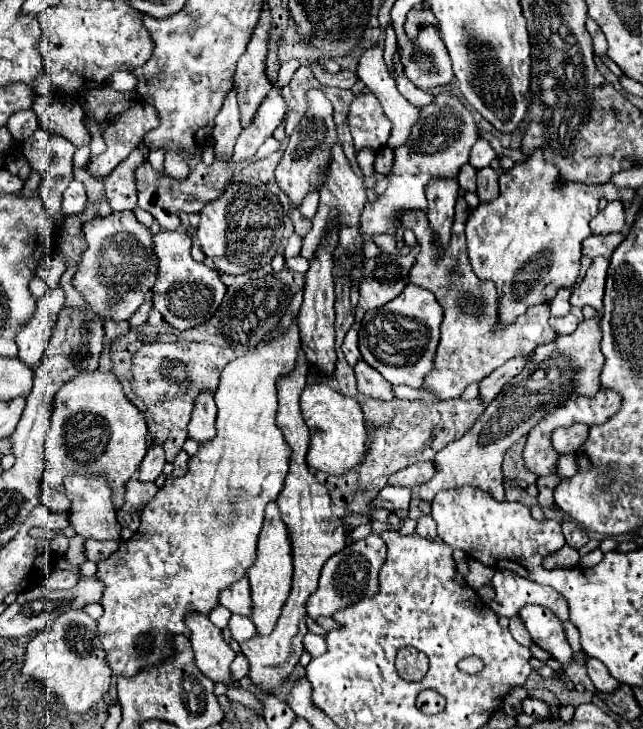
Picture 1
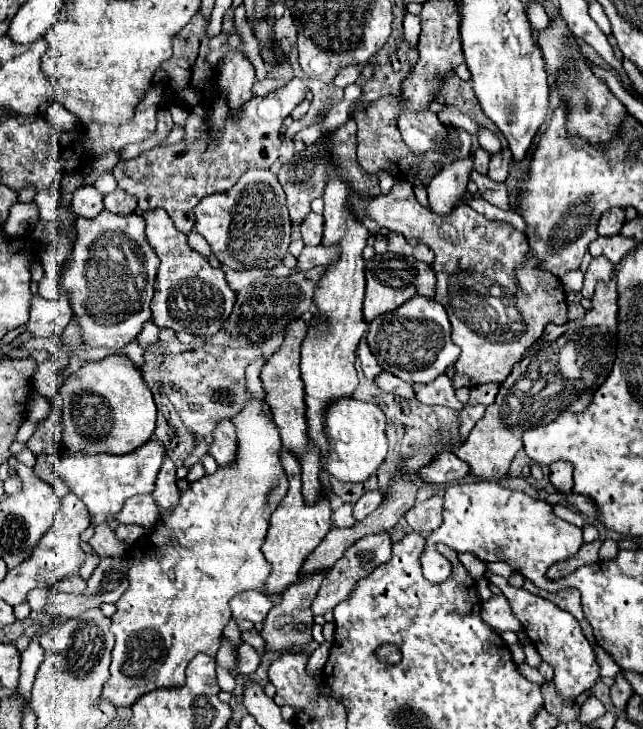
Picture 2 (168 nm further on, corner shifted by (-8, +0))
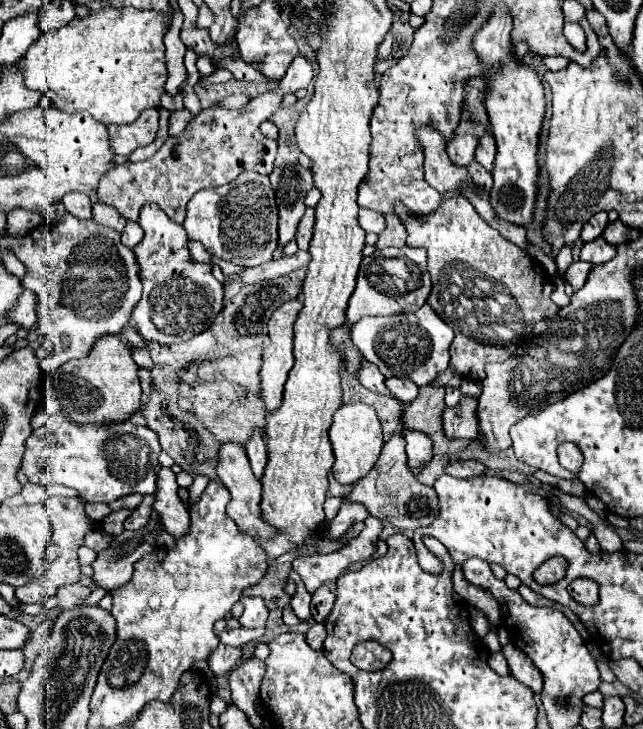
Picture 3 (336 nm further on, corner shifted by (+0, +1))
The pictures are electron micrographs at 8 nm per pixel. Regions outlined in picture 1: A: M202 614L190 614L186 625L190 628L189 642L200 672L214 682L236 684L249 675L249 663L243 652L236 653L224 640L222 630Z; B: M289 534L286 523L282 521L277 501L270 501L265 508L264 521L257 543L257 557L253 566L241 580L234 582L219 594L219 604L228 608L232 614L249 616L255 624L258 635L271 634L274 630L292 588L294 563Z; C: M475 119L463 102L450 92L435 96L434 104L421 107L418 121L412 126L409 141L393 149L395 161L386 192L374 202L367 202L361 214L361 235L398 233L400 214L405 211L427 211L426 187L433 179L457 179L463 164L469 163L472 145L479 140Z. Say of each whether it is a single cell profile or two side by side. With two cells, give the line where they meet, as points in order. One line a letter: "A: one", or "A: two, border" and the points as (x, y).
A: two, border (237, 653), (229, 666), (230, 674), (237, 680)
B: two, border (247, 575), (252, 604), (252, 611), (249, 616)
C: one

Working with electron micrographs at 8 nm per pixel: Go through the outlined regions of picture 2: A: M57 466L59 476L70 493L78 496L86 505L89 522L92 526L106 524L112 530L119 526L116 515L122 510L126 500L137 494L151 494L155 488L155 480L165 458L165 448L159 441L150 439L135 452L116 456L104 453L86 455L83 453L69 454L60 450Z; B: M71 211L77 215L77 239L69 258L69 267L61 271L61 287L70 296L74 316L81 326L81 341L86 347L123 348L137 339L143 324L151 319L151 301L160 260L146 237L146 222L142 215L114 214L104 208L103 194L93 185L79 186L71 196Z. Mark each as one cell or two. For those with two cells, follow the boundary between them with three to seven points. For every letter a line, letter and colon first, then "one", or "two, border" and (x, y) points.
A: one
B: two, border (105, 209), (102, 209), (93, 217), (77, 217)

